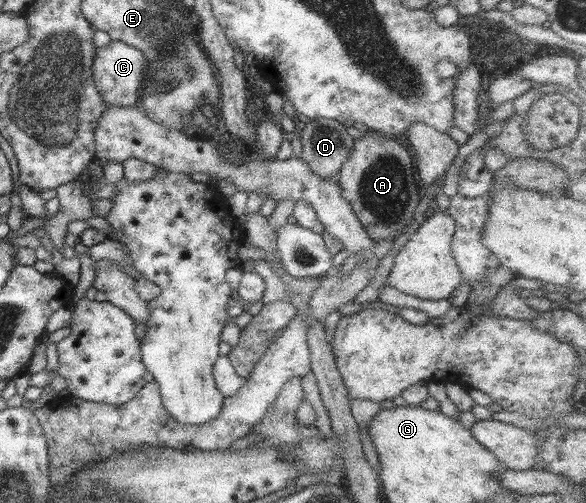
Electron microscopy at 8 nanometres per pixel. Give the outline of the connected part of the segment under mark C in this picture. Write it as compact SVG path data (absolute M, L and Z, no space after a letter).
M111 40L110 45L102 49L98 47L92 59L92 74L94 74L96 89L106 104L141 109L138 107L138 101L142 95L142 81L146 79L146 67L148 62L141 50L130 47L126 43Z

